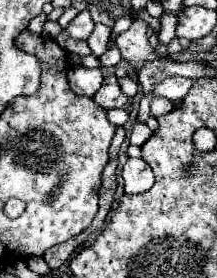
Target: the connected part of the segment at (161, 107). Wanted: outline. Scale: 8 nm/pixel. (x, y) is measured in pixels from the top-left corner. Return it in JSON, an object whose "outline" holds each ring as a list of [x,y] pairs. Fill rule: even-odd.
{"outline":[[[155,97],[151,101],[151,117],[161,117],[163,113],[169,113],[173,109],[173,103],[163,97]]]}

